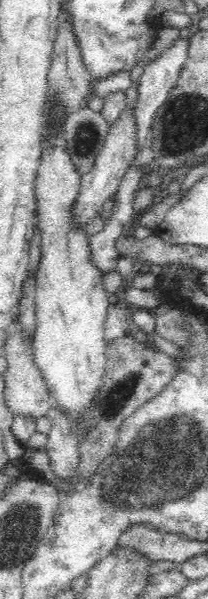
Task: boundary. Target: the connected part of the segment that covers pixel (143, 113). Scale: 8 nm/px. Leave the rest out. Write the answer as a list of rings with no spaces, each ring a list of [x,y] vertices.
[[[180,33],[174,41],[158,52],[144,67],[140,77],[138,77],[138,97],[136,101],[136,124],[138,124],[139,152],[148,143],[148,135],[150,135],[150,127],[153,122],[154,114],[158,108],[166,101],[170,91],[176,85],[182,65],[186,63],[188,57],[188,47],[190,47],[190,34]]]

